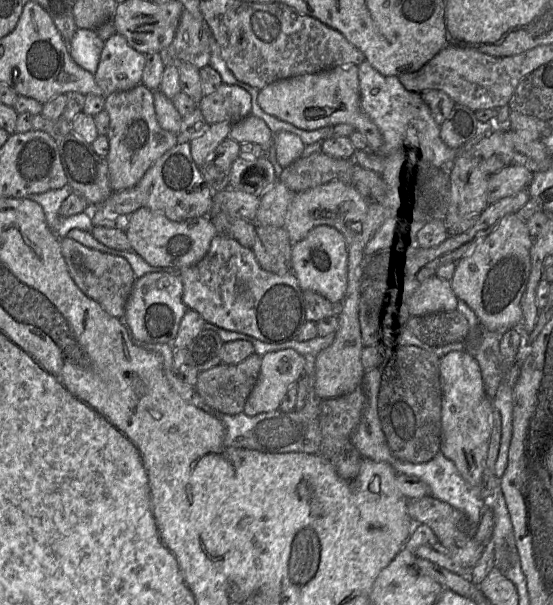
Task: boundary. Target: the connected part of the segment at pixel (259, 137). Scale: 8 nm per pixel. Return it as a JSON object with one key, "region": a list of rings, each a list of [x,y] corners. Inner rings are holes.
{"region":[[[251,114],[231,126],[229,138],[239,144],[258,144],[264,150],[264,155],[273,145],[273,133],[270,128],[264,120]]]}

